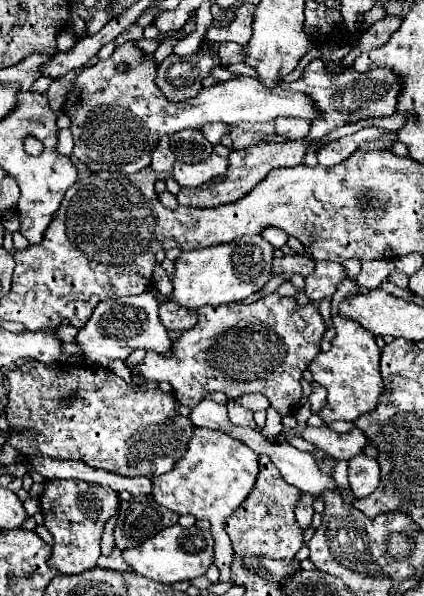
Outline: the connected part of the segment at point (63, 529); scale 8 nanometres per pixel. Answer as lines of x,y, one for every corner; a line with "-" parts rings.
46,480
40,496
40,514
44,516
44,526
54,536
52,556
48,566
62,574
78,574
94,568
100,558
100,536
104,524
118,510
118,494
102,484
84,480

